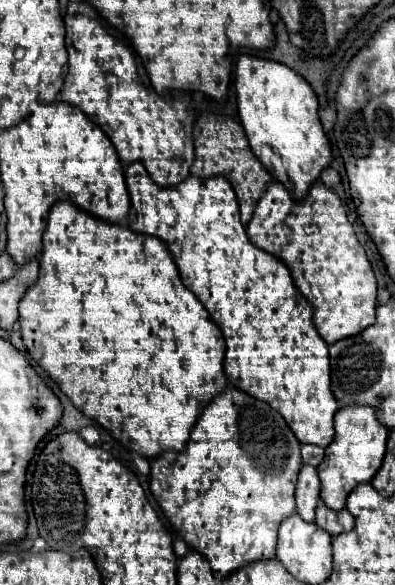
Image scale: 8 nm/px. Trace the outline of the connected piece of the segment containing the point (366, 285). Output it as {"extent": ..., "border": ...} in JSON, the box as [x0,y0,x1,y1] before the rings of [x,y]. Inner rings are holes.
{"extent":[246,182,378,344],"border":[[[272,182],[260,198],[246,232],[254,246],[288,266],[296,288],[314,308],[312,322],[318,334],[328,344],[356,336],[372,326],[378,304],[376,278],[334,190],[316,182],[306,200],[294,202],[280,182]]]}

